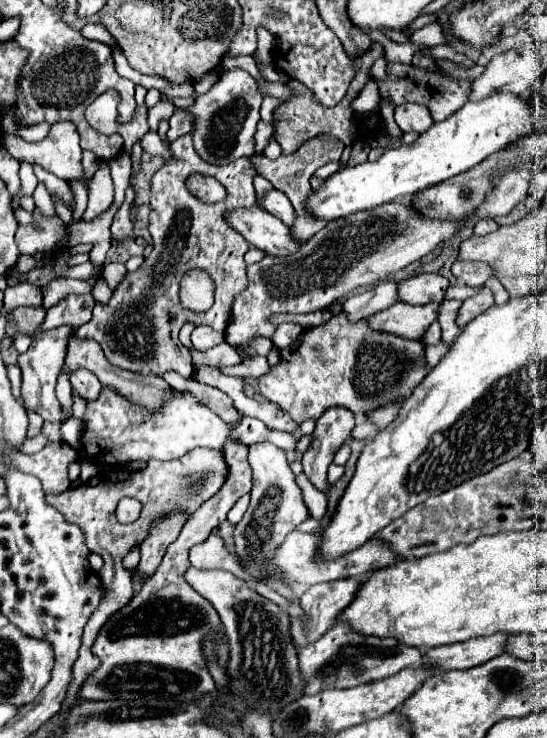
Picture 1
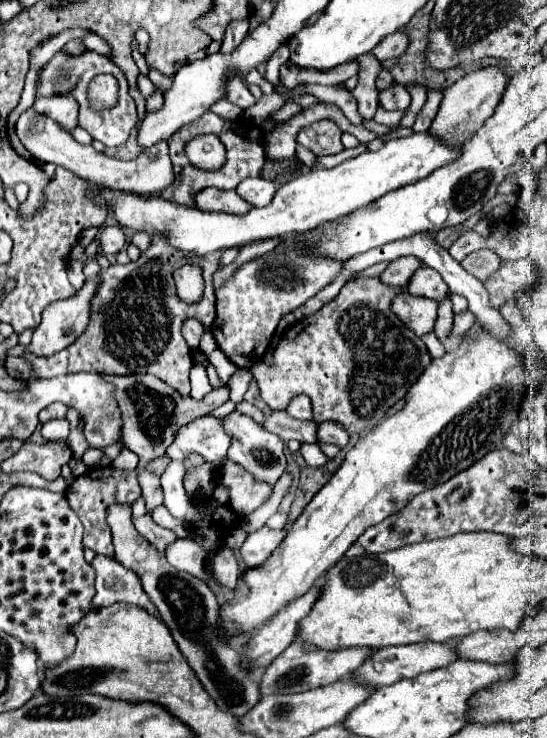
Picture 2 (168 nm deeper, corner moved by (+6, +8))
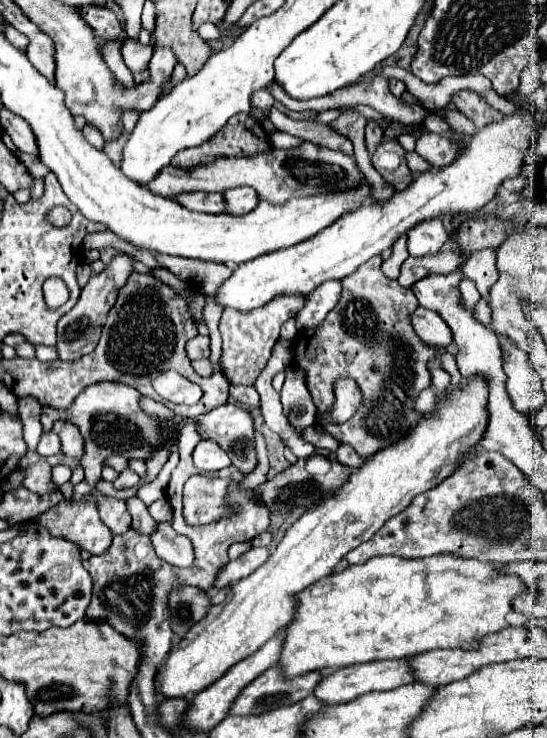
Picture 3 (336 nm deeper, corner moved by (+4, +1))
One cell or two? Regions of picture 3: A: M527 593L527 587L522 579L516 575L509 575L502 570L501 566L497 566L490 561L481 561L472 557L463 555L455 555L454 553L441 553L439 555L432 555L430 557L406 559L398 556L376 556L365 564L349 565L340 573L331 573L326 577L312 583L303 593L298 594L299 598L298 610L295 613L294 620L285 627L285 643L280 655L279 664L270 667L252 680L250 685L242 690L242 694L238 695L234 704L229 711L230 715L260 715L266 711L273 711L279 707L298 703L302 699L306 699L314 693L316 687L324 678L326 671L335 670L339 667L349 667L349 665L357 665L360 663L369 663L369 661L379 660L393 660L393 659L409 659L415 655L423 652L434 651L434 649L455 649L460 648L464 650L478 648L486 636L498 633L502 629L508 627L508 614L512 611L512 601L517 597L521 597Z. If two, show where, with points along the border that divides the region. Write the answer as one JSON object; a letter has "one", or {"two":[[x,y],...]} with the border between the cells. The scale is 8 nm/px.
{"A":{"two":[[278,664],[287,677],[297,676],[316,669],[325,671]]}}

